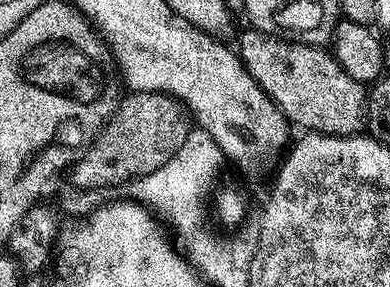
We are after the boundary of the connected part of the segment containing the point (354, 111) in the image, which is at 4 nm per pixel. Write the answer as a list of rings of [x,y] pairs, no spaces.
[[[249,28],[246,31],[241,38],[241,46],[239,45],[239,57],[245,65],[245,71],[253,77],[255,84],[265,95],[283,111],[286,119],[294,127],[302,126],[302,131],[314,134],[357,136],[362,133],[365,126],[366,87],[351,80],[351,76],[343,72],[343,68],[328,49],[309,46],[305,42],[290,42],[288,38],[264,30]]]

